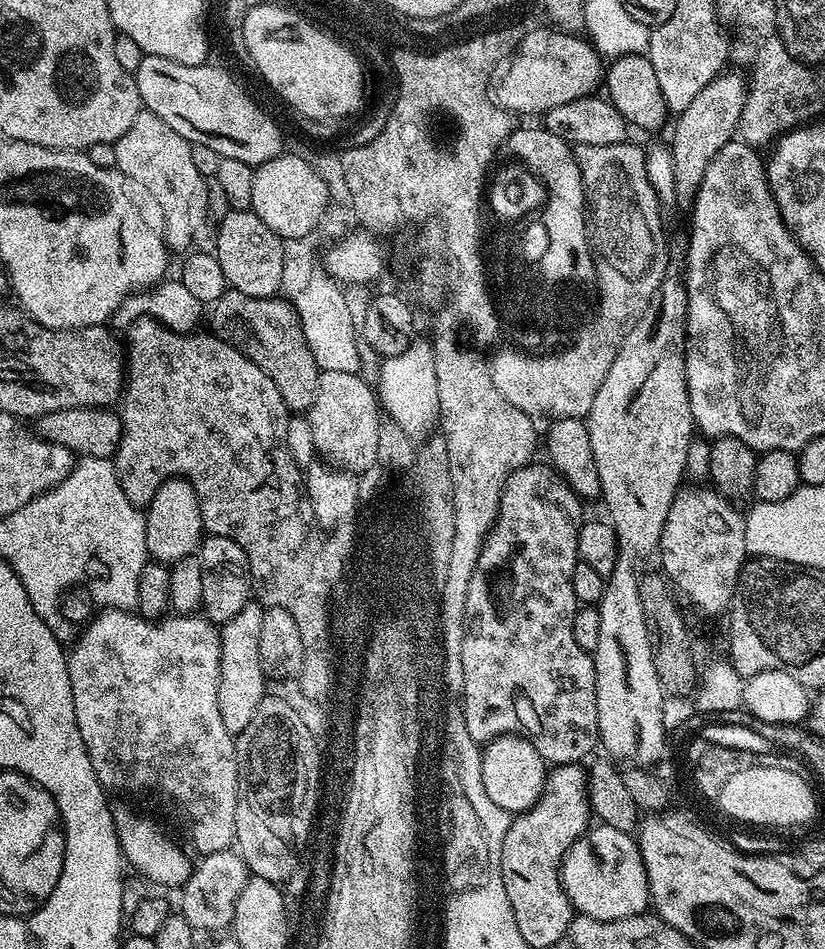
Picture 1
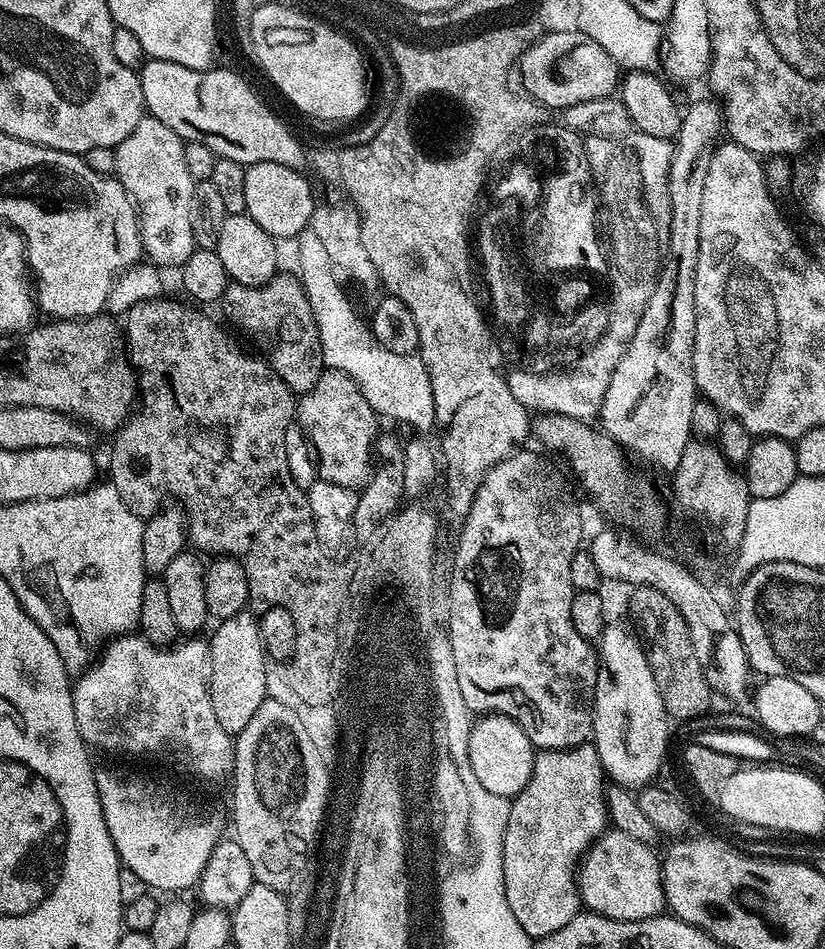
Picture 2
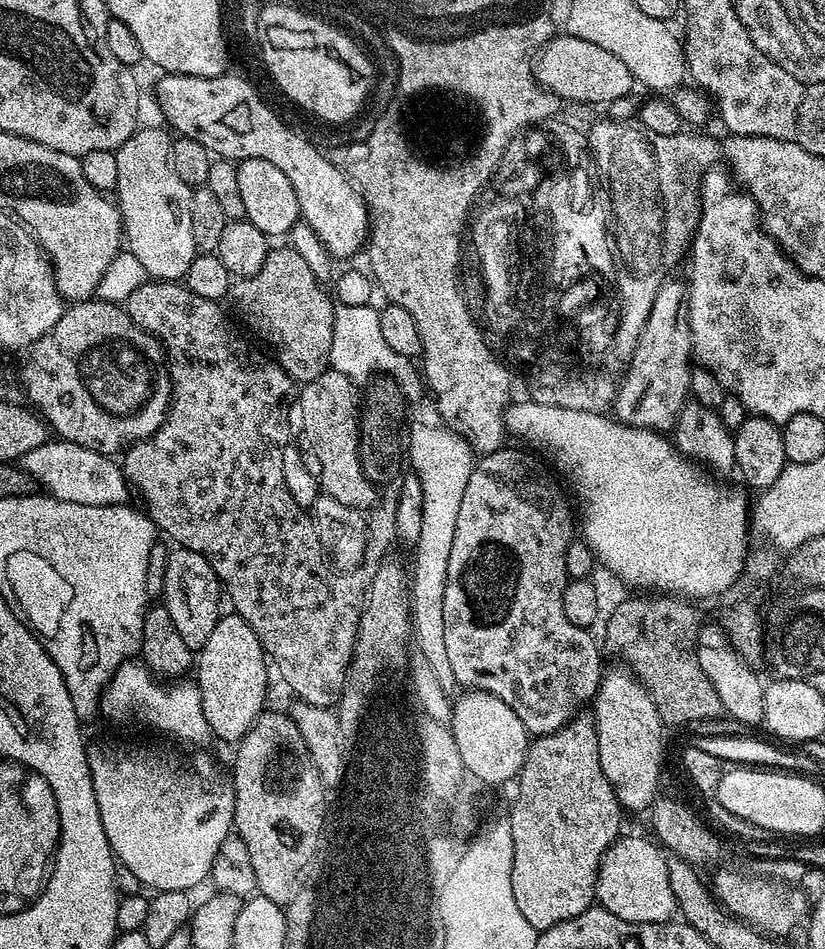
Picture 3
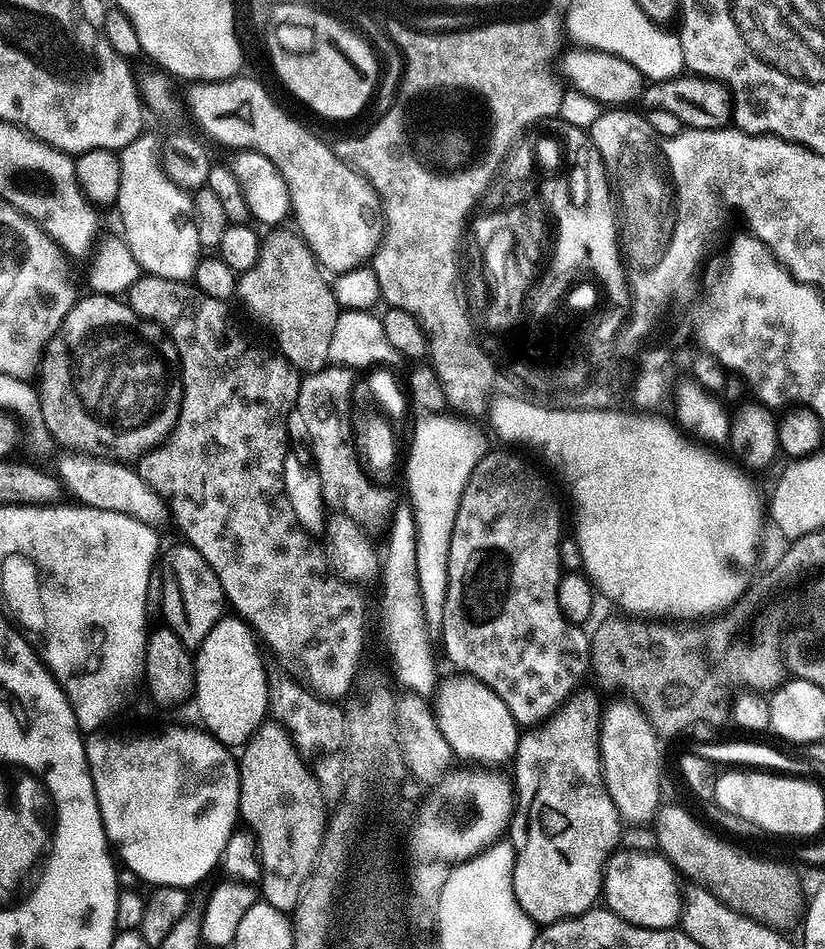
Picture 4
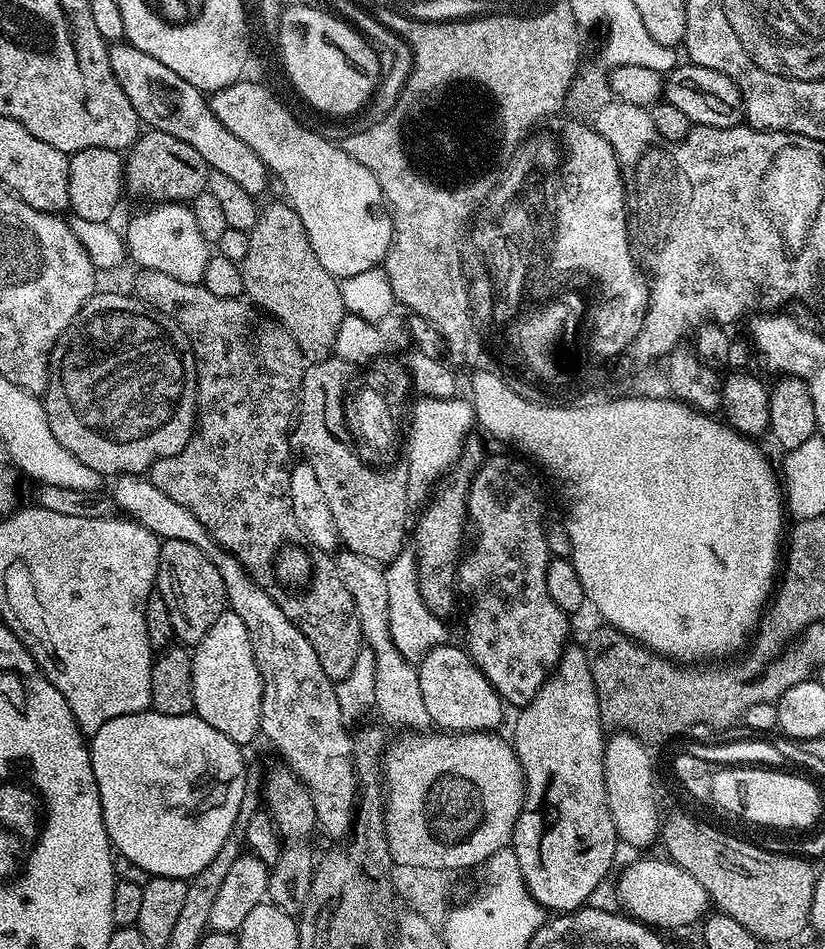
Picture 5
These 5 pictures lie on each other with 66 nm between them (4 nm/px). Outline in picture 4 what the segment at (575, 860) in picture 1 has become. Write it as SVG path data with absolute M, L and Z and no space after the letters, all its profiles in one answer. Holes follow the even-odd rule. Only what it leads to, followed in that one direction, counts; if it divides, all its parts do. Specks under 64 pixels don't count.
M617 850L608 857L608 864L604 868L604 887L602 900L608 911L618 914L626 922L643 928L674 928L682 920L682 888L681 877L672 863L662 854L647 856L644 852L623 852Z

